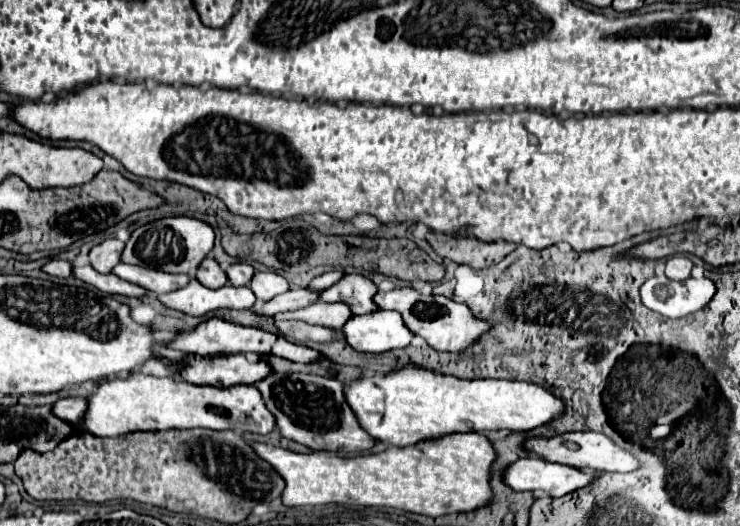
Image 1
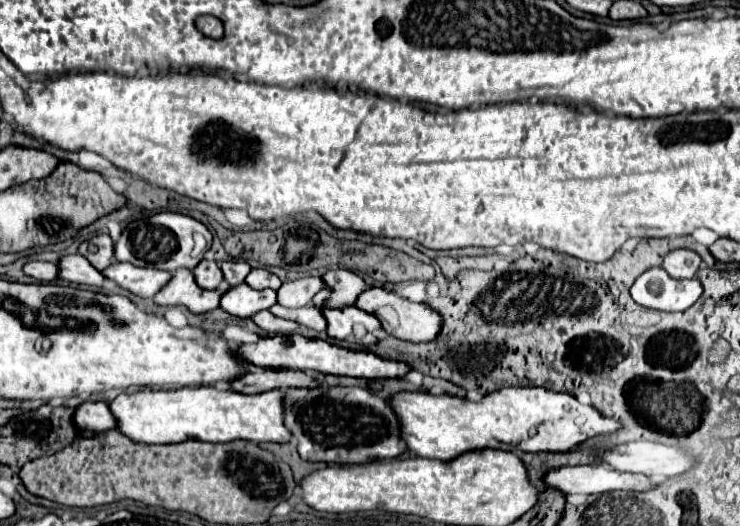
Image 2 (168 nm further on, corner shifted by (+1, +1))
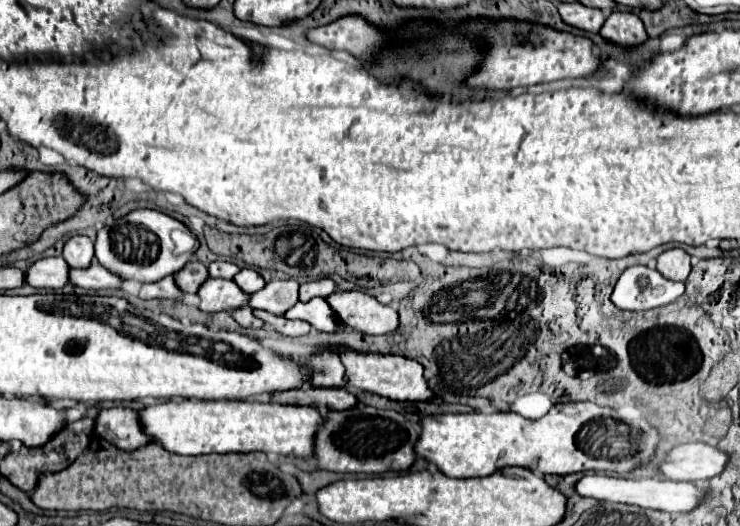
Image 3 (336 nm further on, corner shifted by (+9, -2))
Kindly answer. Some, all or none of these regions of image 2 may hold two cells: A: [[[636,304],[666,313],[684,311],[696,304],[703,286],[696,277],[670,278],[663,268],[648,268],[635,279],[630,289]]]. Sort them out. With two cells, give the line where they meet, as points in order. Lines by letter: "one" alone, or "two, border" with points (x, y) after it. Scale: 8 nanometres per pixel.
A: one

